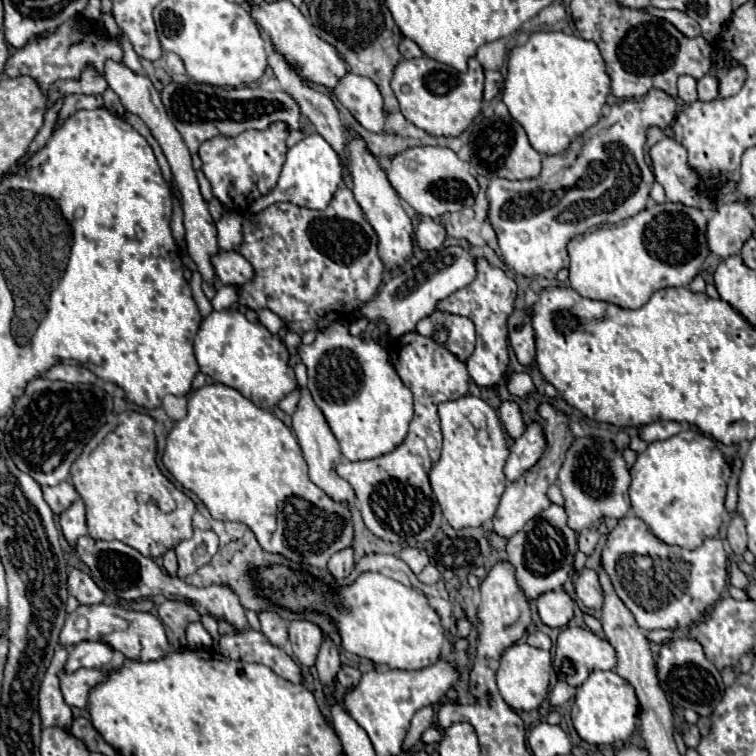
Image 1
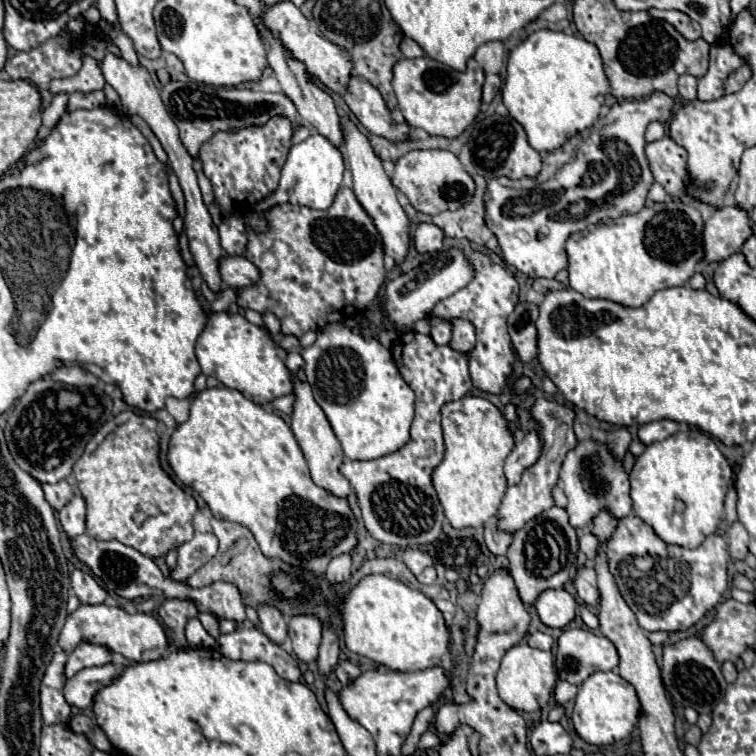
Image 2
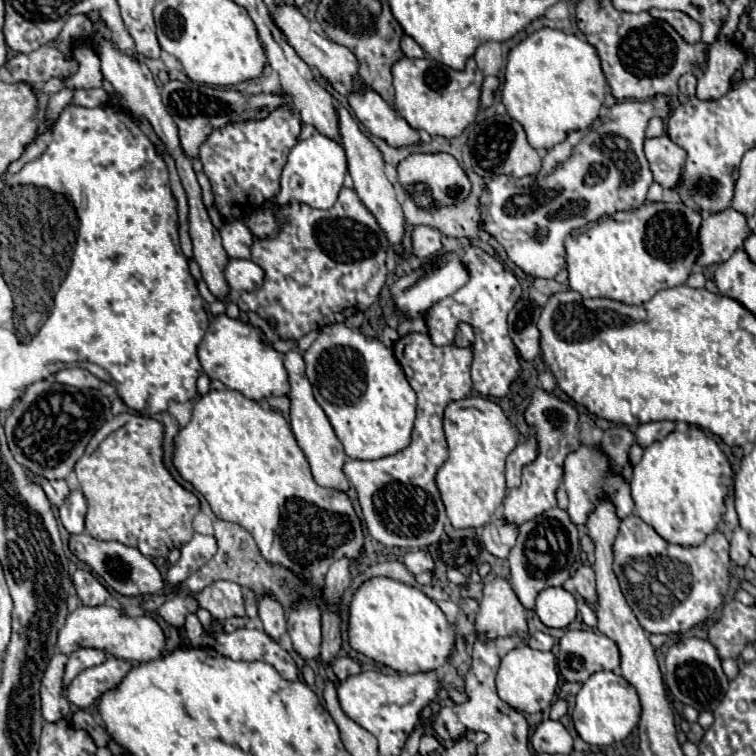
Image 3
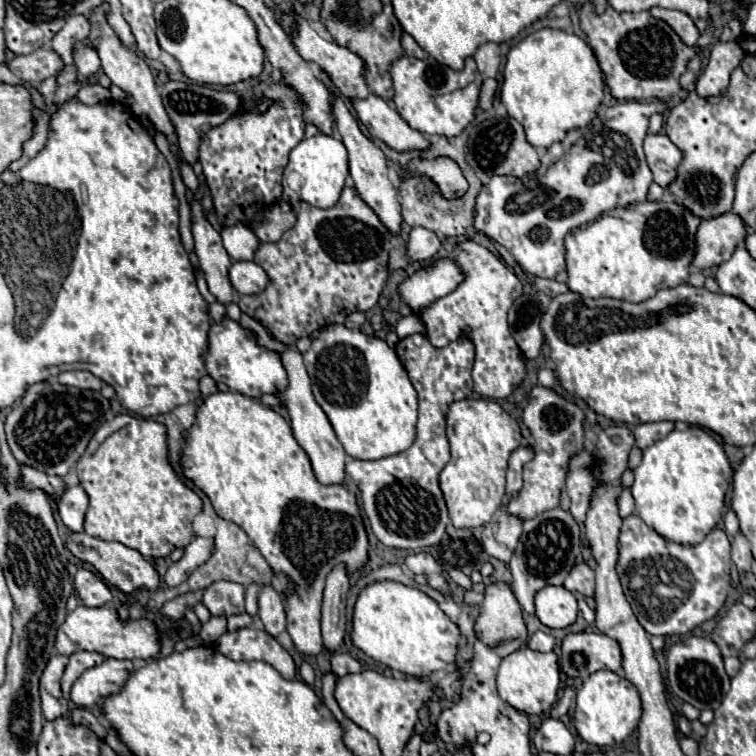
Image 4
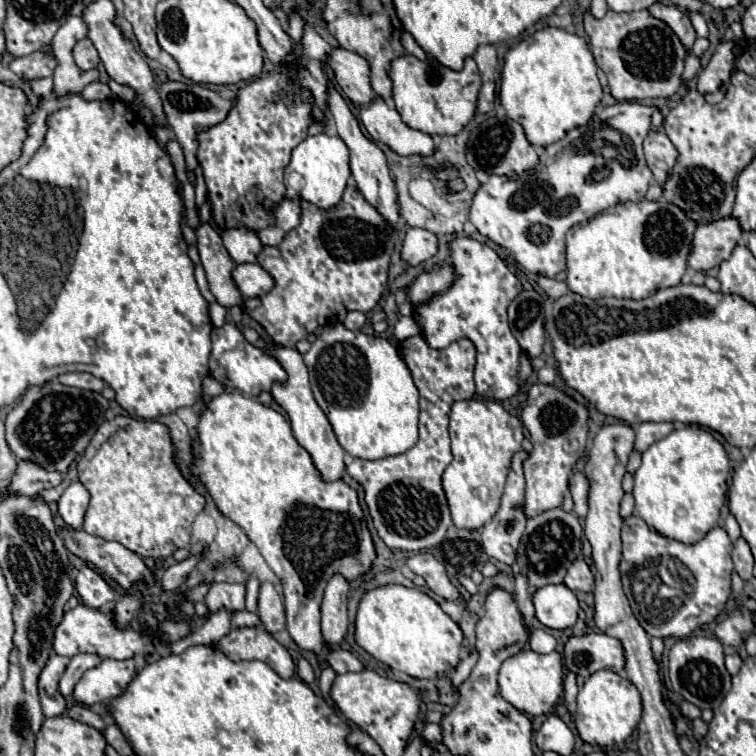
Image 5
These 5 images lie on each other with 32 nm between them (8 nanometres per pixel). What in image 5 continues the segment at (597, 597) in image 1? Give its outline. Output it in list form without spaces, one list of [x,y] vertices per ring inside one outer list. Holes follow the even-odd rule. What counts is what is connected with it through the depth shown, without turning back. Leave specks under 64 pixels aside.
[[[574,560],[574,564],[570,566],[566,580],[566,586],[572,586],[574,590],[580,592],[592,592],[594,590],[594,574],[590,572],[590,566],[584,560]]]

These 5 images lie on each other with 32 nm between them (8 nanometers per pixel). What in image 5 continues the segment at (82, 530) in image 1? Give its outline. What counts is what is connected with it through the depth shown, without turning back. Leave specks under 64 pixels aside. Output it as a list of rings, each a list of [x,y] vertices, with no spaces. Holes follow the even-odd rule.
[[[74,482],[64,490],[64,494],[58,500],[58,512],[68,528],[72,528],[72,530],[82,528],[88,500],[90,500],[90,494],[80,482]]]

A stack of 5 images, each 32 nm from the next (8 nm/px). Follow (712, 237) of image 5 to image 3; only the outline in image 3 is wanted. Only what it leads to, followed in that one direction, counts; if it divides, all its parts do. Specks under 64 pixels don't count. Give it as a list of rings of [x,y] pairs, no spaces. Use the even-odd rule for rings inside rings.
[[[726,208],[724,212],[710,214],[700,228],[702,254],[698,258],[698,264],[708,266],[728,260],[738,248],[742,248],[748,236],[750,230],[742,212]]]

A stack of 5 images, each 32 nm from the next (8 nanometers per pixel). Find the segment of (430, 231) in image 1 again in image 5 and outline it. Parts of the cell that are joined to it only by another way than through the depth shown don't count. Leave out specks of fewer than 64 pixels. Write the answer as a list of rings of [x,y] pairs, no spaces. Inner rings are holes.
[[[410,228],[402,246],[402,258],[414,266],[428,258],[432,258],[438,252],[438,238],[436,234],[424,230],[424,228]]]

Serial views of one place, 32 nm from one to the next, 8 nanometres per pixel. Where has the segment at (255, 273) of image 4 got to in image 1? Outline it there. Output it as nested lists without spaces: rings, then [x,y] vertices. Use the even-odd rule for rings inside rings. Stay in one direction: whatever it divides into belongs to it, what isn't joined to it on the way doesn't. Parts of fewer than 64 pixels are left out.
[[[220,250],[218,254],[212,256],[210,262],[214,266],[214,274],[220,280],[220,284],[232,284],[240,288],[254,276],[252,264],[248,264],[248,260],[244,260],[244,256],[240,256],[238,252]]]

